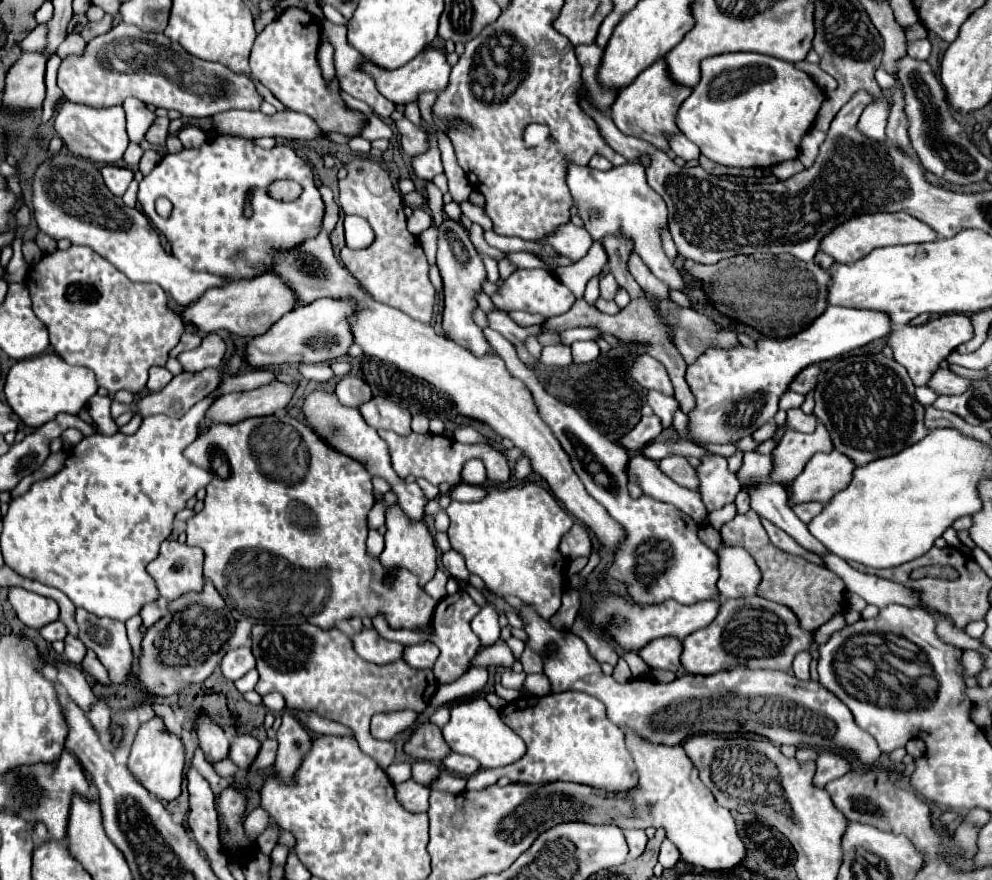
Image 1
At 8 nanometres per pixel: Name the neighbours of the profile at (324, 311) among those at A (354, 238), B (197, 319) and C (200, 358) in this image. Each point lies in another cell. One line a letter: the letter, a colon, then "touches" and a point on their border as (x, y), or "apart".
A: apart
B: touches (274, 322)
C: apart

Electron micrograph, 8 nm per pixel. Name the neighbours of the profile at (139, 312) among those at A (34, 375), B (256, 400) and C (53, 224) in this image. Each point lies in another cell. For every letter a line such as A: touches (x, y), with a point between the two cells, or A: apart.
A: touches (79, 367)
B: apart
C: touches (121, 271)

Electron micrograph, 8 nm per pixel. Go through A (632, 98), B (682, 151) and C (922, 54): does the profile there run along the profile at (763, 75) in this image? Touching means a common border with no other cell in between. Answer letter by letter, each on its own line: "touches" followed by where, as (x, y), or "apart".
A: touches (678, 108)
B: touches (691, 142)
C: apart

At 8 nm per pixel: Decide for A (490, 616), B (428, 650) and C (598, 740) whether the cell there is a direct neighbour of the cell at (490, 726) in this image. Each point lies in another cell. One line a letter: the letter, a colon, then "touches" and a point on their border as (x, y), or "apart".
A: apart
B: apart
C: touches (519, 736)

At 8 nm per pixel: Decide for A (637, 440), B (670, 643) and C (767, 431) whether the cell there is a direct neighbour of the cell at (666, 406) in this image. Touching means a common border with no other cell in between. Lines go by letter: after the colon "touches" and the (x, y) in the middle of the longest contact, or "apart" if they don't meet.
A: touches (659, 420)
B: apart
C: apart

